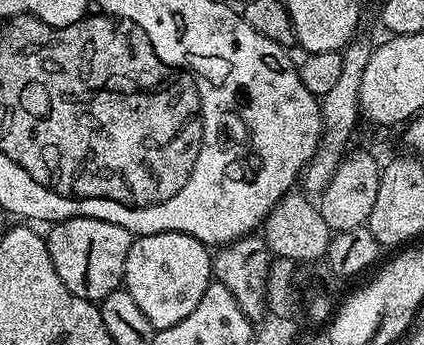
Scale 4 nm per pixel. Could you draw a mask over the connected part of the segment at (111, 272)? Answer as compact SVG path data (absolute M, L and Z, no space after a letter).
M69 218L66 222L56 223L50 230L53 231L47 234L47 245L51 264L55 264L59 280L63 280L63 284L67 284L75 296L83 296L83 300L100 304L107 296L111 296L111 292L122 289L127 252L134 235L119 224L94 218Z

